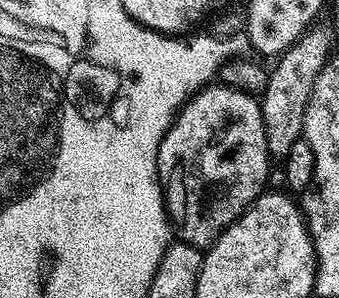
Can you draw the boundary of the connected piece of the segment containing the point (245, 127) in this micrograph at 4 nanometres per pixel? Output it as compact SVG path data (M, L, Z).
M208 85L191 96L180 107L159 146L158 180L163 185L163 201L178 242L206 249L218 241L219 234L235 222L268 186L267 162L263 108L256 96L222 85Z

